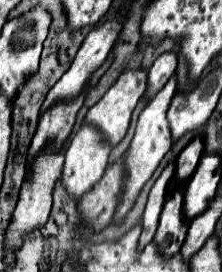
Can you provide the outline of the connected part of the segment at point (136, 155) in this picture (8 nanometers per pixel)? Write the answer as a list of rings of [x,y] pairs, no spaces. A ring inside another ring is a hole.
[[[173,74],[173,78],[161,88],[159,94],[155,94],[149,104],[145,106],[145,110],[139,114],[139,120],[137,120],[137,130],[135,130],[135,136],[133,136],[133,142],[129,146],[129,150],[125,152],[127,154],[127,160],[125,160],[125,190],[123,190],[123,196],[121,196],[121,202],[117,206],[117,212],[113,216],[113,220],[121,220],[129,208],[133,206],[139,190],[143,188],[143,184],[151,178],[151,174],[155,172],[155,168],[159,166],[161,158],[169,152],[171,148],[171,130],[169,130],[169,122],[167,122],[167,108],[171,104],[171,98],[177,90],[177,74]]]

